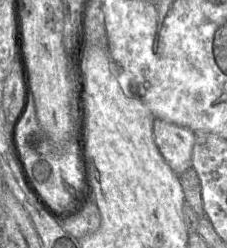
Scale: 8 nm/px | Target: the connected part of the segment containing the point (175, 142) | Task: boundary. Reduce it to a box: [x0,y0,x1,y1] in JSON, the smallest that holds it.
[153,118,195,175]

